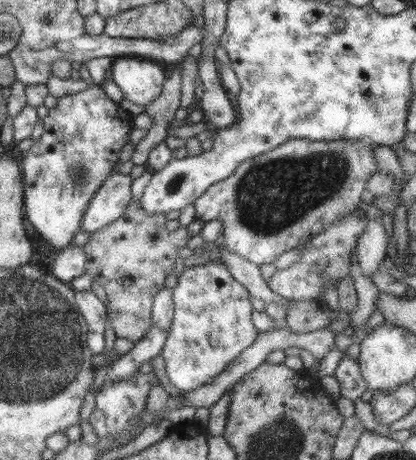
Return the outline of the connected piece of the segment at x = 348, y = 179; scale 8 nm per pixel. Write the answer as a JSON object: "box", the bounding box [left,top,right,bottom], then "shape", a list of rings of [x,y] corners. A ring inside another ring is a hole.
{"box":[193,138,376,266],"shape":[[[307,138],[287,140],[269,151],[260,153],[255,157],[244,159],[223,181],[217,181],[217,183],[209,186],[205,193],[197,197],[197,200],[193,203],[195,218],[201,221],[201,223],[215,219],[221,221],[223,224],[223,233],[218,241],[220,242],[220,247],[227,249],[229,253],[235,253],[237,257],[243,257],[246,261],[250,261],[257,266],[273,264],[279,255],[305,244],[305,241],[311,240],[313,236],[317,236],[317,234],[321,233],[321,230],[327,228],[327,226],[331,226],[331,224],[341,220],[341,218],[351,214],[351,212],[360,209],[362,206],[359,202],[359,196],[363,193],[363,190],[365,190],[367,180],[376,172],[376,169],[376,155],[372,150],[372,142],[369,140],[362,139],[353,141],[350,138],[339,138],[331,141],[313,141]]]}

